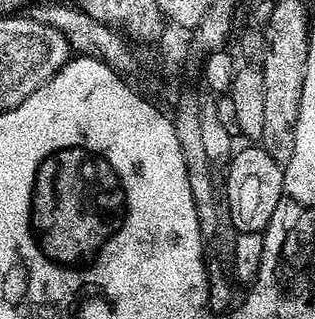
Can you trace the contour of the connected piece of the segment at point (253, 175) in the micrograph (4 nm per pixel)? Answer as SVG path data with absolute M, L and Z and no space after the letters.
M260 147L241 149L239 148L228 162L230 170L226 173L226 185L224 181L224 205L228 210L229 224L233 228L235 225L238 233L262 233L272 219L272 211L276 211L276 203L280 203L283 166L276 159L272 159L272 155L268 155L268 151L264 151Z

